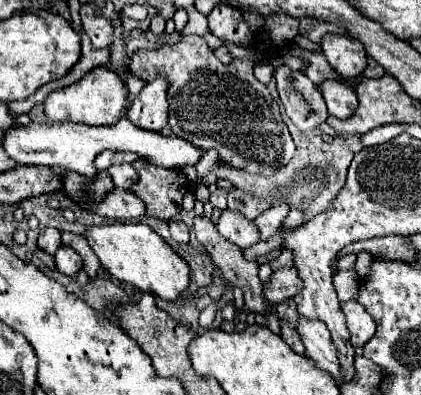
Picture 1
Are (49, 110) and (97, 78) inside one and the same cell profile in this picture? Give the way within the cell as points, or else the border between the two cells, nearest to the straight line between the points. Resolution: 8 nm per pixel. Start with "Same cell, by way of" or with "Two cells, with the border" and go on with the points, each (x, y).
Same cell, by way of (94, 88)

